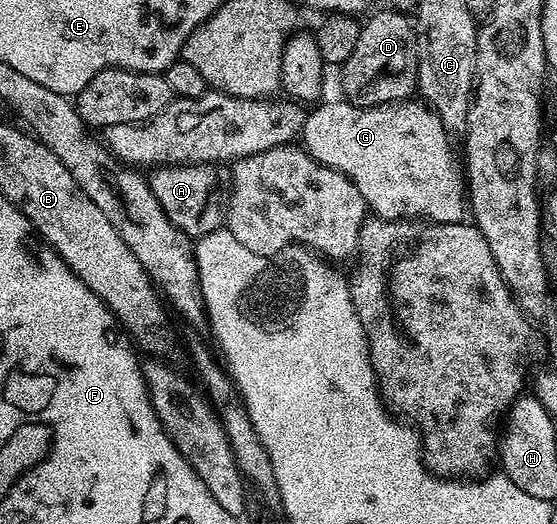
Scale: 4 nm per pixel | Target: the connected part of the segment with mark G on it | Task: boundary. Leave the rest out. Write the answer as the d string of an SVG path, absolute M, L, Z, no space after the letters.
M346 101L320 102L303 122L301 146L324 167L348 175L378 218L396 218L396 195L411 206L412 216L429 216L433 223L460 222L461 215L455 211L465 207L464 172L455 168L449 132L439 115L426 102L415 102L365 108Z

